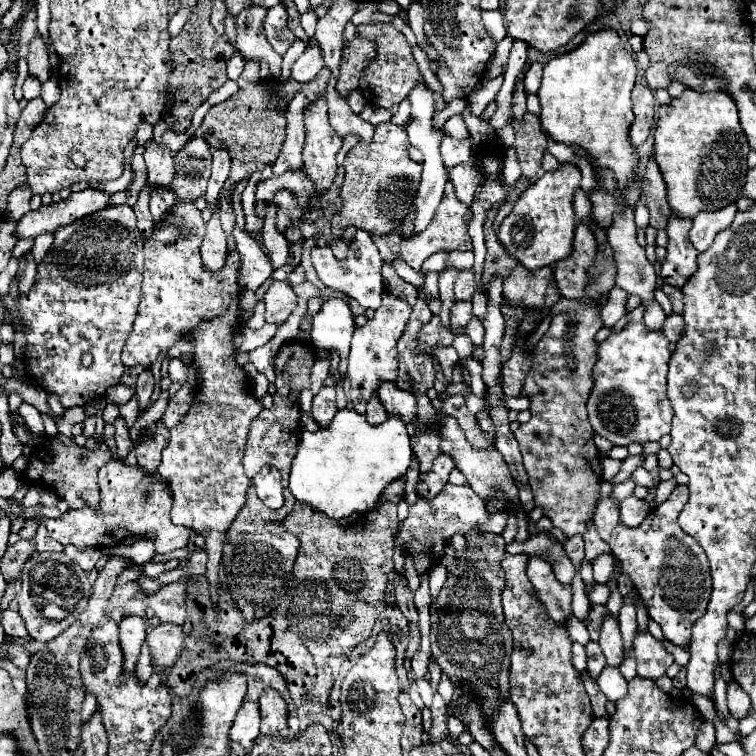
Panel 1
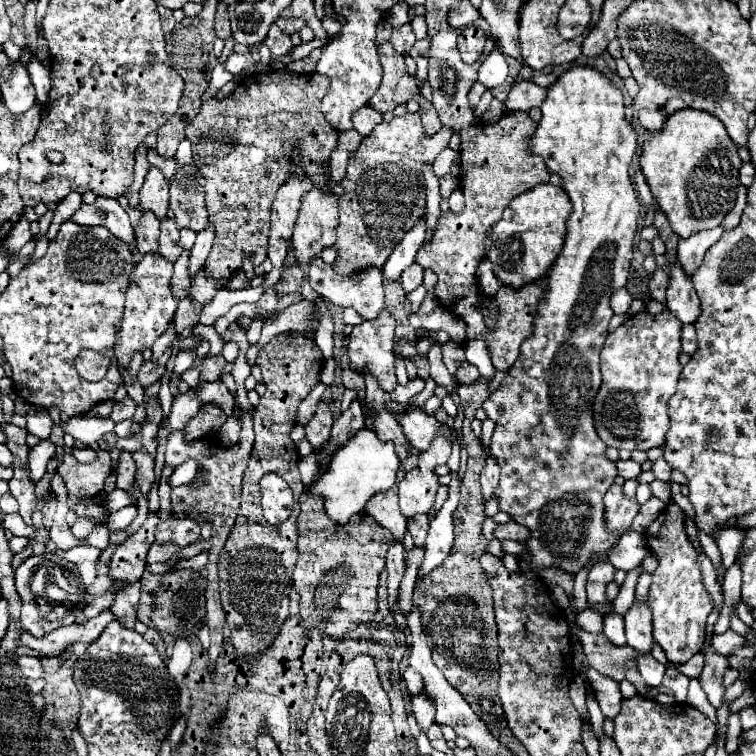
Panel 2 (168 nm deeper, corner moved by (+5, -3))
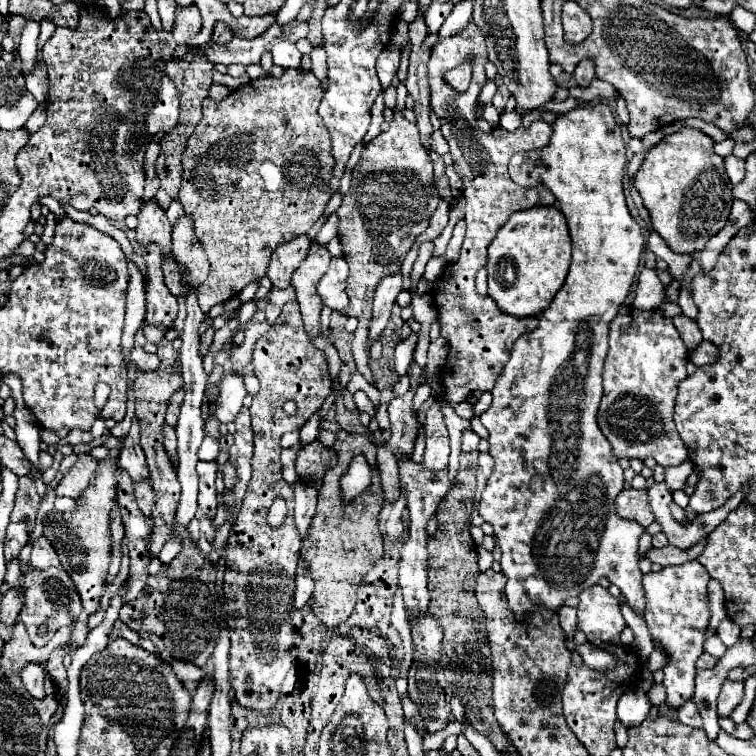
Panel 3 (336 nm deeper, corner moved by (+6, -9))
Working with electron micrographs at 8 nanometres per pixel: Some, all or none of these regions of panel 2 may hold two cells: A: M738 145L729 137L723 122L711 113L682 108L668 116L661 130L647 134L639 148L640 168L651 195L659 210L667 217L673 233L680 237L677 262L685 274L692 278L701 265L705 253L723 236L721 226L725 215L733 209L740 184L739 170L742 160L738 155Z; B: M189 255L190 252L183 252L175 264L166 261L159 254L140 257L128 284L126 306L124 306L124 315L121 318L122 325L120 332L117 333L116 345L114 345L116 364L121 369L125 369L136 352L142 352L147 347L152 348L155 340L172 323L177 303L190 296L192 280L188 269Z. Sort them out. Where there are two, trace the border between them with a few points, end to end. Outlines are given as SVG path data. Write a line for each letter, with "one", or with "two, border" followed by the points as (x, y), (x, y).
A: two, border (720, 226), (701, 230), (680, 239)
B: two, border (174, 264), (169, 288), (172, 296), (178, 301)

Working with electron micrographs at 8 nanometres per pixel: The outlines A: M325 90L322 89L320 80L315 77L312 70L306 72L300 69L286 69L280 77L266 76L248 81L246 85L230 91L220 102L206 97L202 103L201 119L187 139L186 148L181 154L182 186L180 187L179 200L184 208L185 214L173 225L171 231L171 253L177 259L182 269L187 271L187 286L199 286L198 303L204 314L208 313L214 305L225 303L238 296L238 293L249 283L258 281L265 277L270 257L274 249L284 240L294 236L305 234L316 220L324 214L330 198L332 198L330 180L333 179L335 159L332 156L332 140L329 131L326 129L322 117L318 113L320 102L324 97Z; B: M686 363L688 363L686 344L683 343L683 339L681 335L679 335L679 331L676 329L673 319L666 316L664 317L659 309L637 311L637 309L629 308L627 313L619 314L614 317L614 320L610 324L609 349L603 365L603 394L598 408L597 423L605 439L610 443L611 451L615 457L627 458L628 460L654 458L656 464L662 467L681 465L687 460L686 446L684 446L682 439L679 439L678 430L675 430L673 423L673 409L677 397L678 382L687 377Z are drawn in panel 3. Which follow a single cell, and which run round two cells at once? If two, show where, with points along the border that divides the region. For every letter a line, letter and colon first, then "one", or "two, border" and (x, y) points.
A: two, border (185, 214), (193, 219), (195, 235), (209, 262), (209, 270), (201, 286)
B: one

